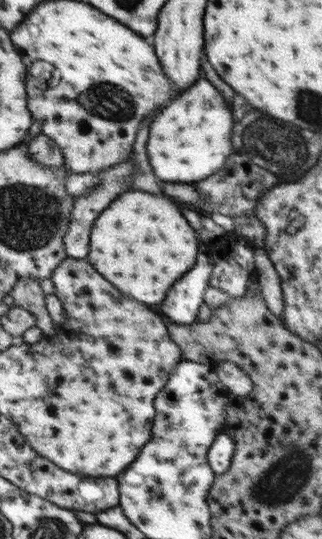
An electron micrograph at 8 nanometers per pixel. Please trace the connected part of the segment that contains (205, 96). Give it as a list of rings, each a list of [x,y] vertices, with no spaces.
[[[194,82],[151,126],[149,156],[159,178],[167,182],[197,182],[217,172],[231,154],[233,118],[223,96],[211,82]]]

